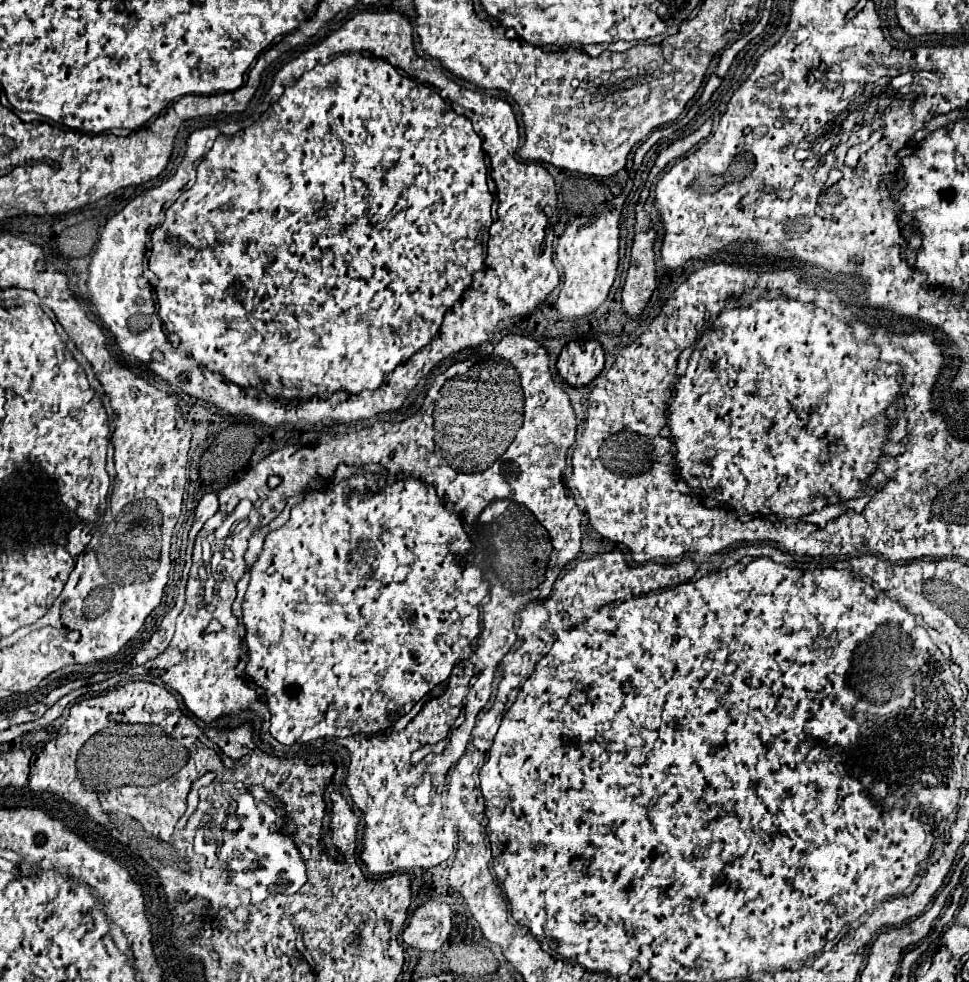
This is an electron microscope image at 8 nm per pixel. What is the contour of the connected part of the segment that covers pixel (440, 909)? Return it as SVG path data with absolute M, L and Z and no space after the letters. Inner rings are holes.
M427 901L411 915L403 931L403 943L421 951L439 951L451 937L453 913L437 901ZM433 939L433 941L431 941Z

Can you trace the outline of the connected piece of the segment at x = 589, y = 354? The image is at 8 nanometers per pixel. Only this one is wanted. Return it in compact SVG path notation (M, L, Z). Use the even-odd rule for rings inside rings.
M571 341L563 347L557 371L571 387L585 387L603 371L603 349L597 341Z

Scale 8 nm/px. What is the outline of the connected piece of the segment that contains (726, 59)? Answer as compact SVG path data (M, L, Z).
M745 35L725 49L719 56L719 63L716 67L715 75L723 79L729 70L733 60L745 47Z

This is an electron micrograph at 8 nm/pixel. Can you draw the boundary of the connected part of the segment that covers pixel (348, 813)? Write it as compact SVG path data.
M332 792L330 799L332 800L331 831L335 837L335 845L343 851L345 857L353 857L359 817L340 793Z

